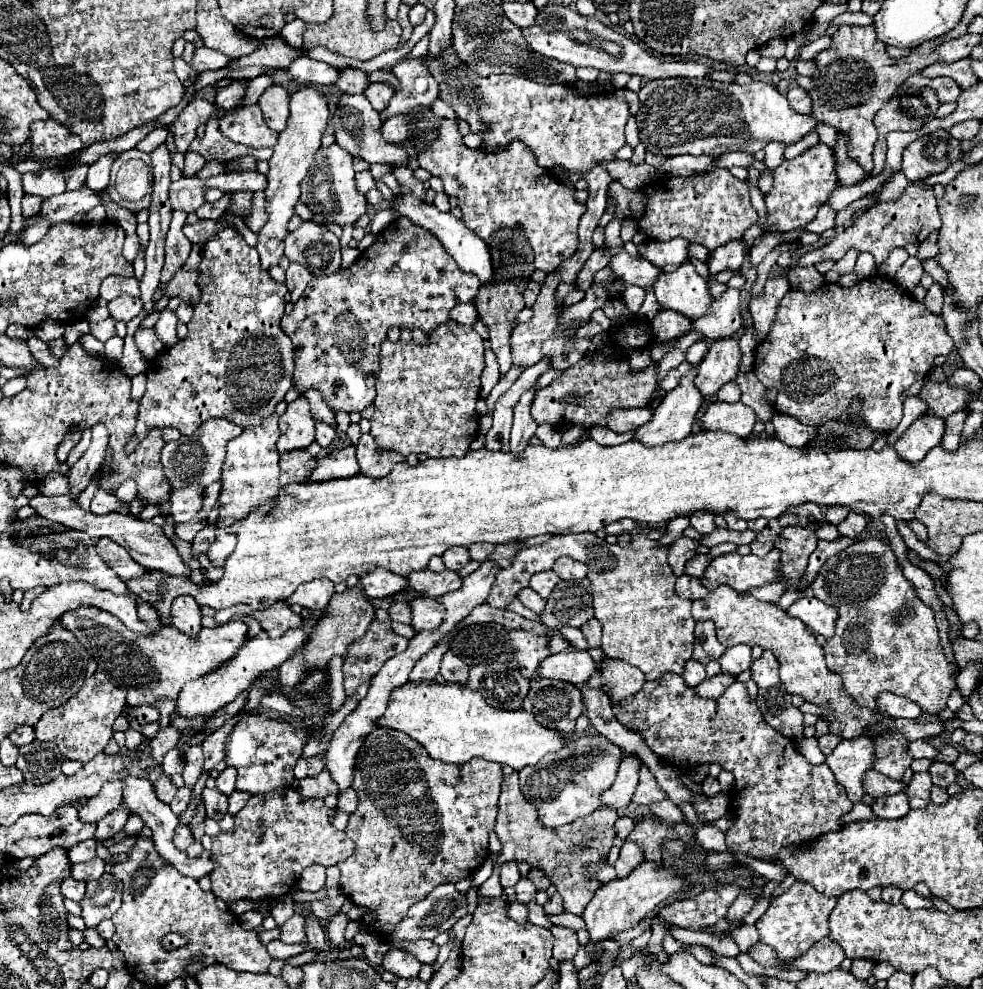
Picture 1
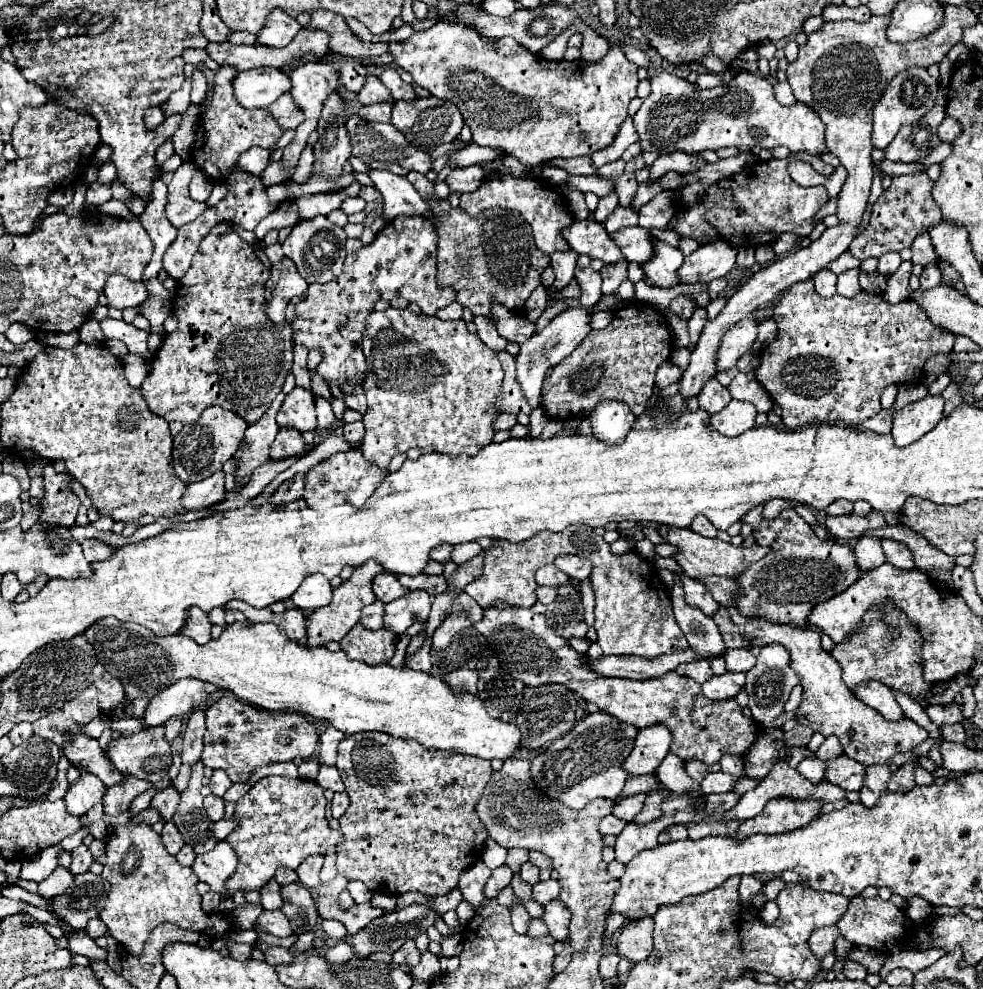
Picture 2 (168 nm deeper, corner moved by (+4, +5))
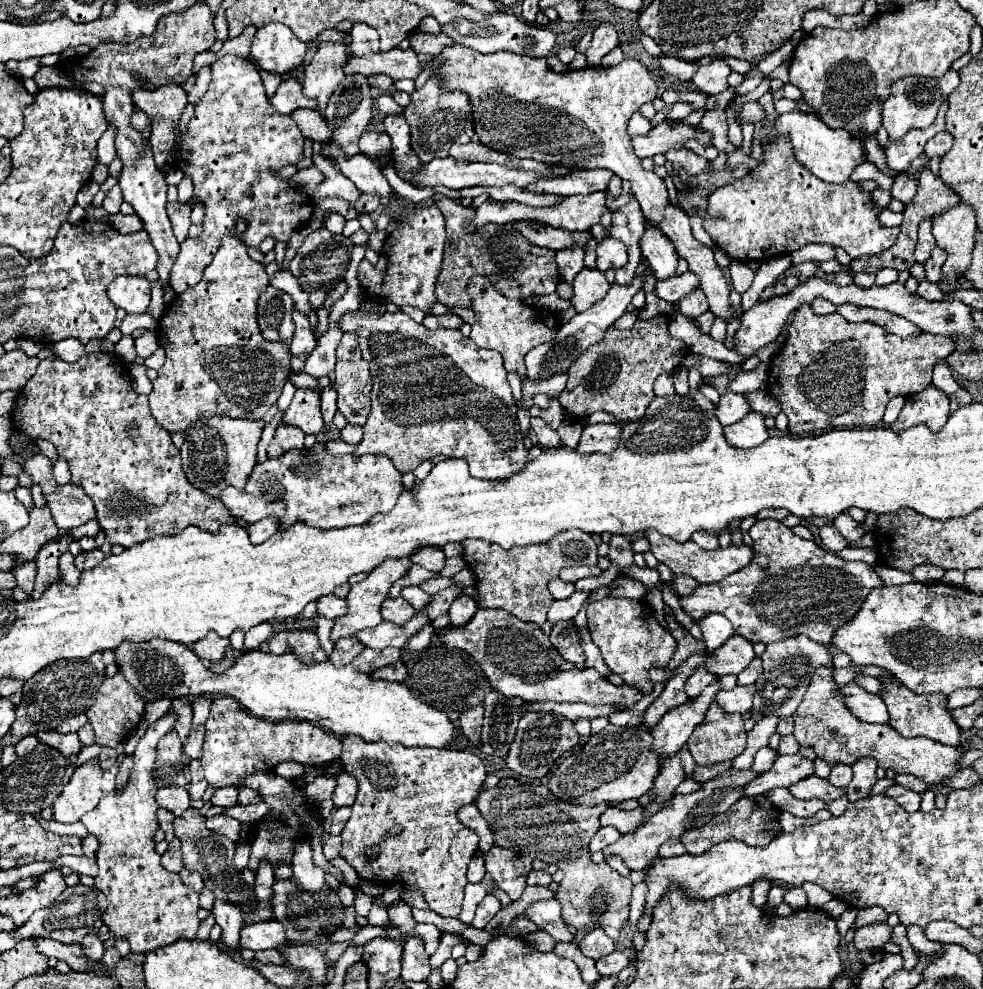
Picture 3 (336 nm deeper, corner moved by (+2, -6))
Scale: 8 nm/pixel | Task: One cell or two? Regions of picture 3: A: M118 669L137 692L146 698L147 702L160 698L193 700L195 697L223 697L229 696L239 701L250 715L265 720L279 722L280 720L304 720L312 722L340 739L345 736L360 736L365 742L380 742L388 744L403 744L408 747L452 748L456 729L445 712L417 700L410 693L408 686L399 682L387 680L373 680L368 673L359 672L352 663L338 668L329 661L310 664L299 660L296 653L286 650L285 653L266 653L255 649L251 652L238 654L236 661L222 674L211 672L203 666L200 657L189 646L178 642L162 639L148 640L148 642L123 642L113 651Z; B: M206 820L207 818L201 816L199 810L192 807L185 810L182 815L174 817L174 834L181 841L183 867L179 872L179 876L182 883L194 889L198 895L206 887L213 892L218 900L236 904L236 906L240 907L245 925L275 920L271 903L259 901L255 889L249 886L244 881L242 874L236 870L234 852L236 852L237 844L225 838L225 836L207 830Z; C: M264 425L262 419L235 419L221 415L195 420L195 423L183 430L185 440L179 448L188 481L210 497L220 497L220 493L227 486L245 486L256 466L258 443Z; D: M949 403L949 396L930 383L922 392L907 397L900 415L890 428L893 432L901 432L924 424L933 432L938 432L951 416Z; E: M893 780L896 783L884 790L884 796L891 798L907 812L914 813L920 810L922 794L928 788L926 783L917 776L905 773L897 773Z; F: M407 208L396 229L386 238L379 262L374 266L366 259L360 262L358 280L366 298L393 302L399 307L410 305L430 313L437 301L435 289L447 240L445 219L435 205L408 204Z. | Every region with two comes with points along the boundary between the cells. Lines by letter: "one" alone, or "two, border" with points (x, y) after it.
A: one
B: two, border (183, 867), (197, 871), (205, 886)
C: one
D: one
E: two, border (895, 784), (917, 791), (921, 795)
F: one

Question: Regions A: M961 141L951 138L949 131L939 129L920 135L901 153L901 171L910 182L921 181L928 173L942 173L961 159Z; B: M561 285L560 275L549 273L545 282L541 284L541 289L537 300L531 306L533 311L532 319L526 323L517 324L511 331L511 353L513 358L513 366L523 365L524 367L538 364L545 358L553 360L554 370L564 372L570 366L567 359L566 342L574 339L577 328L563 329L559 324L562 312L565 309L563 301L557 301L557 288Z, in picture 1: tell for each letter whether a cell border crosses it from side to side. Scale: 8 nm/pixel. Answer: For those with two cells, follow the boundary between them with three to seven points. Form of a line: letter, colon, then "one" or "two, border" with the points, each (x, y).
A: one
B: one

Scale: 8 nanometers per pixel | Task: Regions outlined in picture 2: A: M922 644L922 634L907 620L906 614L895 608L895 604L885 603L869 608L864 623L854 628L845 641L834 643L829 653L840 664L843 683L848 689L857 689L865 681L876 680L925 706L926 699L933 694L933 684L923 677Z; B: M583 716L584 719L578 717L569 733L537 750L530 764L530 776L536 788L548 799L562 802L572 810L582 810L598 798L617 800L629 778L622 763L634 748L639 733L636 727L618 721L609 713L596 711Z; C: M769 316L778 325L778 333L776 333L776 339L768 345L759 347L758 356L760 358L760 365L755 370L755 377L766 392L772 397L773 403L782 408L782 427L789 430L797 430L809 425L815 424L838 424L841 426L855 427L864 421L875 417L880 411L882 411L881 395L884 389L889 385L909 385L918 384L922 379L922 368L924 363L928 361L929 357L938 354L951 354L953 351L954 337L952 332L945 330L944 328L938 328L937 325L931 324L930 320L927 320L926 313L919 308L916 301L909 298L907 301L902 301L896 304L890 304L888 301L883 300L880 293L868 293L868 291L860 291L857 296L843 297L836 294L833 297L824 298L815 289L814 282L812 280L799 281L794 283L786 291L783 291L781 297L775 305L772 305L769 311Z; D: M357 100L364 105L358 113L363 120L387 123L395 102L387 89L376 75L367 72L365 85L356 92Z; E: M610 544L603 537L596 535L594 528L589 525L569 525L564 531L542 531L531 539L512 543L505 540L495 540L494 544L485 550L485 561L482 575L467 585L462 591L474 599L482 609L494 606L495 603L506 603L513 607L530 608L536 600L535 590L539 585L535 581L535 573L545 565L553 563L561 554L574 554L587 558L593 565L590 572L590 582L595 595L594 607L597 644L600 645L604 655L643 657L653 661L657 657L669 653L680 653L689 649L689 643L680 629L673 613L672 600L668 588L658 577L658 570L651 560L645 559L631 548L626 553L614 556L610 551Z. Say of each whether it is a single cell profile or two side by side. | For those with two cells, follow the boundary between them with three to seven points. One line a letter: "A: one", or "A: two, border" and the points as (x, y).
A: one
B: one
C: one
D: two, border (392, 104), (389, 101), (380, 101), (364, 105)
E: one

